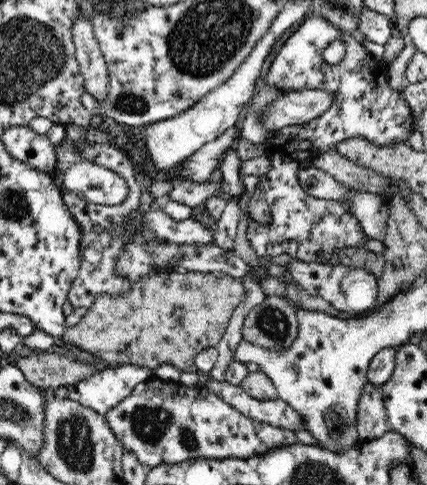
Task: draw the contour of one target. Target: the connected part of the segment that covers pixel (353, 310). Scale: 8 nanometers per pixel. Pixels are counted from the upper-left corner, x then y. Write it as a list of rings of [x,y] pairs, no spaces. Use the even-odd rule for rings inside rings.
[[[294,259],[288,266],[292,280],[299,282],[313,297],[322,296],[334,310],[359,316],[370,313],[378,304],[378,280],[370,270],[352,268],[331,262],[301,262]]]

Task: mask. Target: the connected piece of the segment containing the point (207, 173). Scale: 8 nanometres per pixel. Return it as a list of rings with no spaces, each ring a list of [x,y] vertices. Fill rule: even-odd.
[[[241,122],[228,128],[219,138],[207,142],[185,158],[181,163],[165,170],[166,182],[193,182],[208,184],[212,174],[220,169],[222,158],[230,149],[234,149],[242,135]]]

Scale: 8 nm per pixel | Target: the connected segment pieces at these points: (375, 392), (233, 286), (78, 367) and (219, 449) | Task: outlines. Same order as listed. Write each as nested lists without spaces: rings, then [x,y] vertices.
[[[374,384],[364,386],[364,394],[358,404],[358,434],[363,442],[382,438],[390,430],[388,415],[382,394]]]
[[[168,270],[134,282],[128,294],[99,295],[87,309],[84,318],[76,326],[67,327],[62,337],[70,344],[102,358],[109,366],[140,365],[155,369],[163,364],[172,364],[182,370],[193,364],[194,357],[200,350],[217,346],[228,328],[232,313],[243,301],[244,292],[241,279],[230,274],[200,271],[176,273]]]
[[[25,353],[14,363],[25,379],[39,389],[57,389],[88,379],[97,370],[93,363],[61,353]]]
[[[158,376],[140,382],[132,390],[130,396],[116,404],[106,412],[110,429],[124,445],[124,449],[134,452],[136,458],[145,466],[154,468],[162,463],[179,463],[193,458],[250,458],[252,455],[266,453],[267,450],[279,446],[296,443],[294,431],[272,426],[266,422],[258,422],[246,414],[240,413],[236,407],[216,395],[208,385],[203,383],[189,387],[184,382],[165,381]]]

